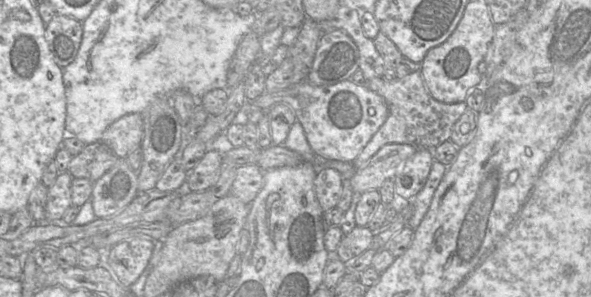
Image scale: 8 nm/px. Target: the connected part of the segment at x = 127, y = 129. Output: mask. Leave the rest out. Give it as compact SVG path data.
M127 114L111 124L102 134L100 142L109 147L120 159L141 147L144 137L142 114Z

